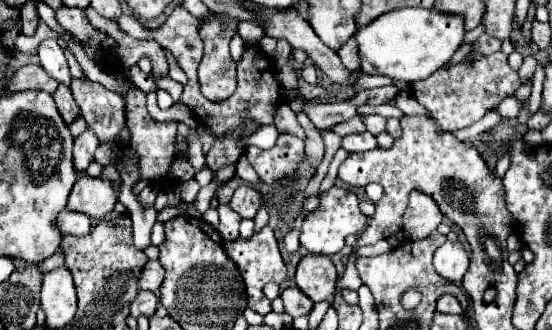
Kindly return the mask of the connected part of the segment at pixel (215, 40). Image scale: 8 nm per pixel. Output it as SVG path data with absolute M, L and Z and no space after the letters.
M226 16L202 20L200 36L204 40L204 56L198 68L198 80L208 100L224 100L236 90L236 62L228 50L236 24L236 18Z

